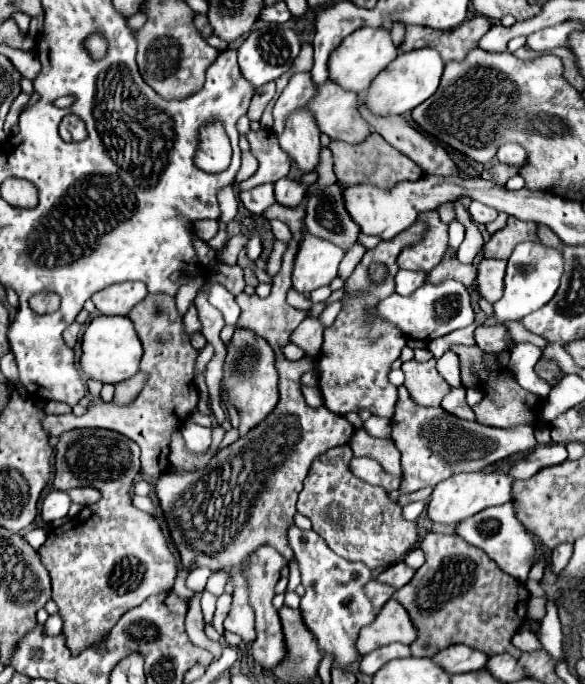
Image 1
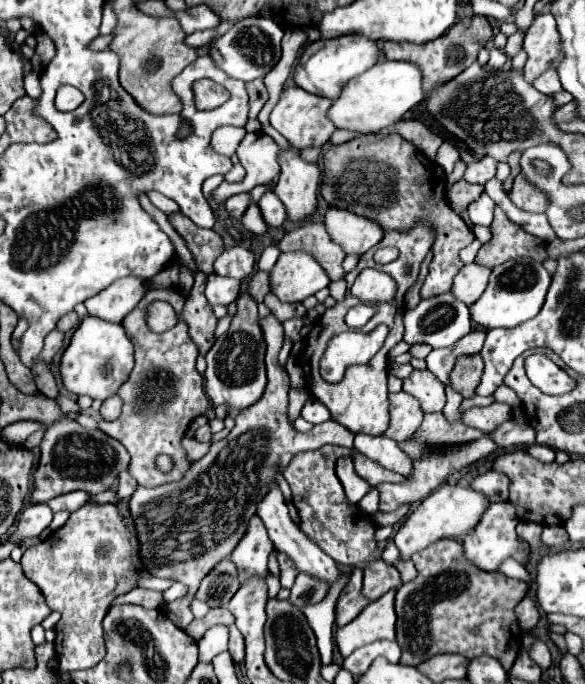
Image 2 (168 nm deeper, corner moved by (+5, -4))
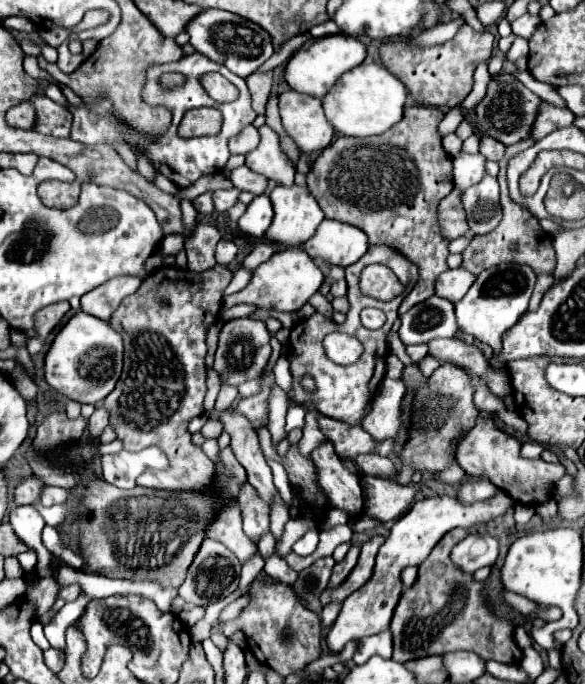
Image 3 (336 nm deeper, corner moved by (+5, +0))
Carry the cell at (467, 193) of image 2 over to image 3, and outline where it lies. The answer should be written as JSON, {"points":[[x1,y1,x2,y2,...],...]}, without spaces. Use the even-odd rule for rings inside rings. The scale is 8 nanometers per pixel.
{"points":[[454,188,438,206,438,214,442,224,442,236,448,236,448,240,454,240,468,232,468,220,462,208,462,190]]}

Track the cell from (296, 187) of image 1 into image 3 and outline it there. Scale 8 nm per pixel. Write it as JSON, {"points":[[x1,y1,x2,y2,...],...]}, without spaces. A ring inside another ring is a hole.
{"points":[[260,194,248,204,248,210,238,220,238,226,242,232,248,232,250,236,260,238,270,228,272,216,274,216,274,208,272,208,270,198,266,194]]}

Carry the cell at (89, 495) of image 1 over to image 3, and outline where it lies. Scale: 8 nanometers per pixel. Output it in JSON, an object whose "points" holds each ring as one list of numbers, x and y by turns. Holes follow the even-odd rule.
{"points":[[46,486,46,492,42,492,40,502,42,506,54,506,54,504,64,504,70,498,70,492,58,486]]}

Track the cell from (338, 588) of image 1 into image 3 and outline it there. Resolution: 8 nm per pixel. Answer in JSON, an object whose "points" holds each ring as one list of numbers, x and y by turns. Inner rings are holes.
{"points":[[228,408,220,414,216,414,212,410,210,418,214,418,214,416,224,424,224,430,230,432,234,454,244,464,244,468,248,472,248,482,256,488,258,496,268,506,272,506,276,486,274,486,272,470,270,470,270,466,262,454,262,448,258,444,258,434,254,432,254,428,250,428,250,422,244,416,238,416,238,412,232,408]]}

